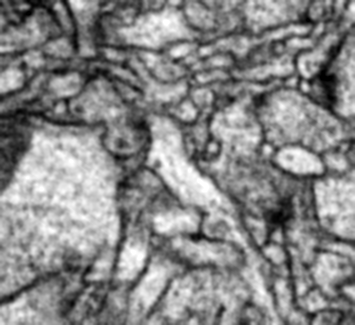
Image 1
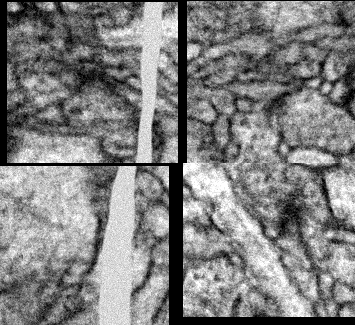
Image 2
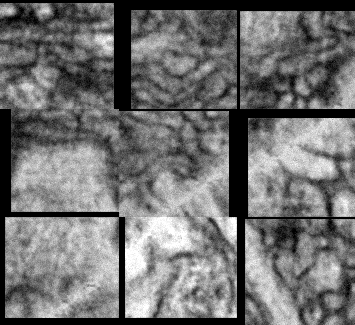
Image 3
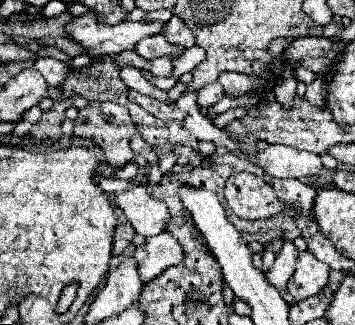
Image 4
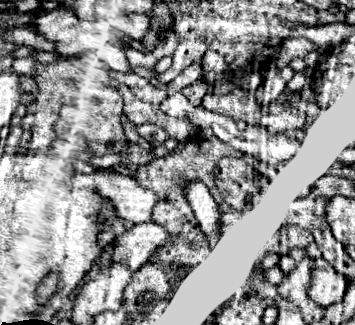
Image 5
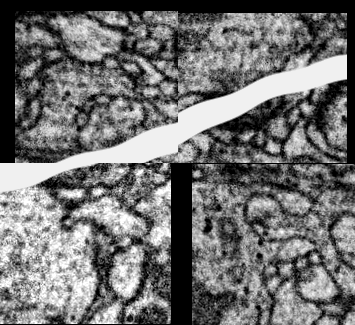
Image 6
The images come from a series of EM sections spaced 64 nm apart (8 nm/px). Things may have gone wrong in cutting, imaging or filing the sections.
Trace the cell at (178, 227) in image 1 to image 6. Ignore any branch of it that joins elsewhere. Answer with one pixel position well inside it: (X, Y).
(114, 218)

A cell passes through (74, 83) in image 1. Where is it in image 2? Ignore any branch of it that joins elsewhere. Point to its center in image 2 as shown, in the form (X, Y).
(43, 89)

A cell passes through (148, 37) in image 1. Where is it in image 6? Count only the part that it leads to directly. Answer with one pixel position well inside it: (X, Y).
(86, 40)

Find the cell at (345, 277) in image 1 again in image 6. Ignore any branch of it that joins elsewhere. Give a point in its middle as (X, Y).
(315, 283)

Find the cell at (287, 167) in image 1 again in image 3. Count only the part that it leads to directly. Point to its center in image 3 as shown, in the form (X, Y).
(322, 170)

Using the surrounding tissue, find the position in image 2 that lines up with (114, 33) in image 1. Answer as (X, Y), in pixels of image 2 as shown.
(108, 35)

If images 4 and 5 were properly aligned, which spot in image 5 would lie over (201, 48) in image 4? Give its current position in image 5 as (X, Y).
(184, 27)

